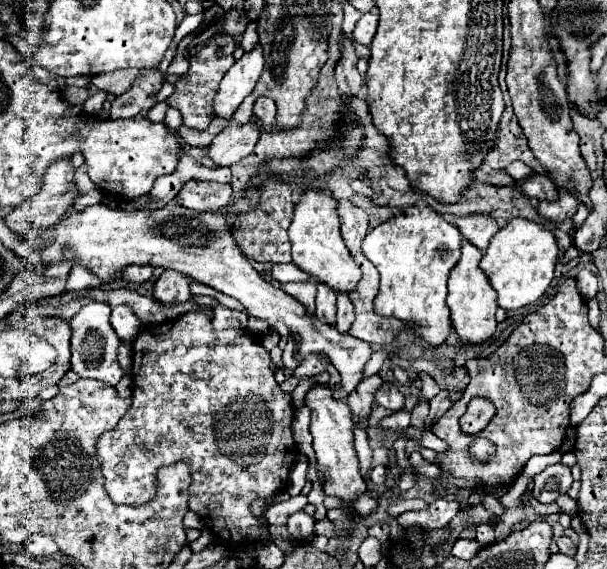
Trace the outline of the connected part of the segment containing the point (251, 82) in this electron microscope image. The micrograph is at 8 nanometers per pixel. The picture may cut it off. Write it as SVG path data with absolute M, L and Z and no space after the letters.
M257 45L255 51L245 53L235 65L225 73L219 91L213 99L213 117L231 119L241 101L253 91L263 69L263 53Z

